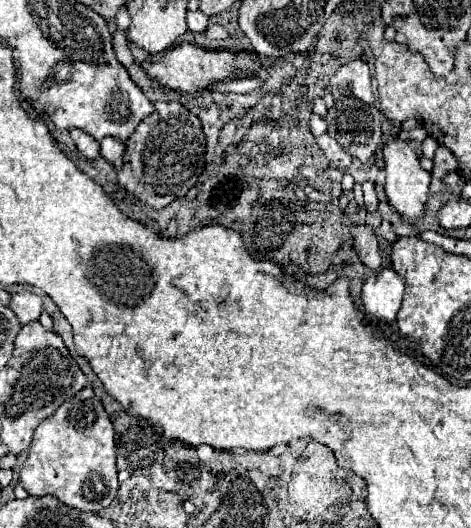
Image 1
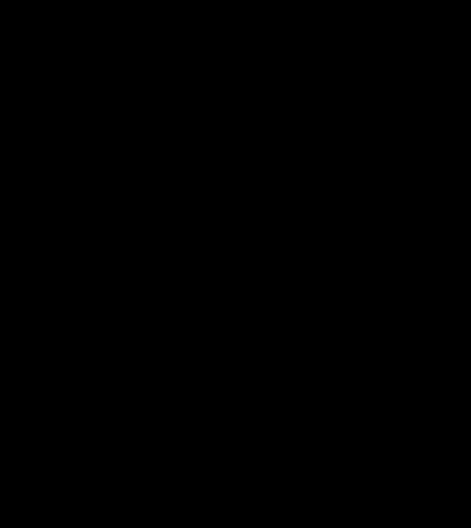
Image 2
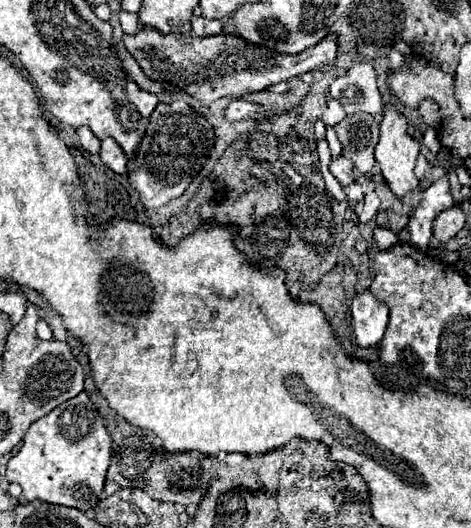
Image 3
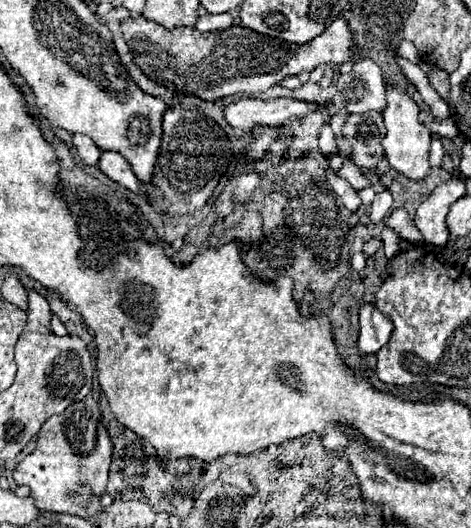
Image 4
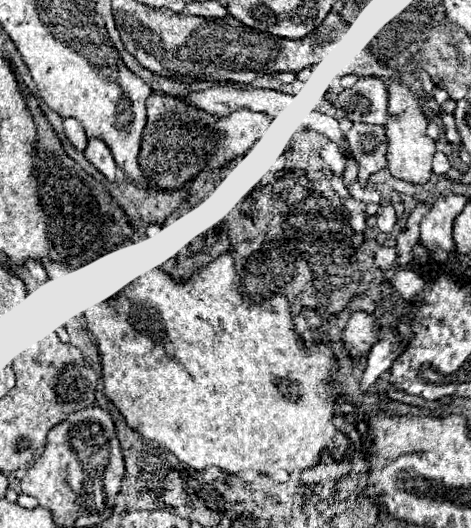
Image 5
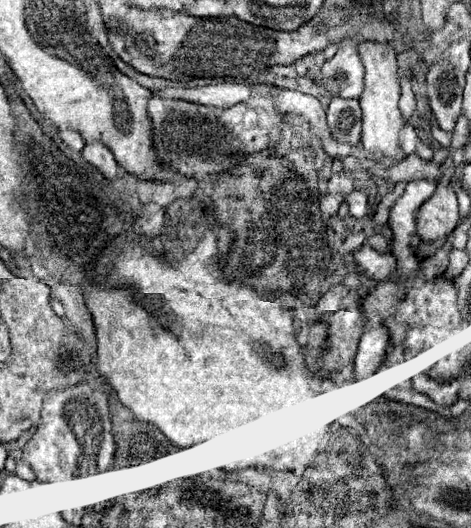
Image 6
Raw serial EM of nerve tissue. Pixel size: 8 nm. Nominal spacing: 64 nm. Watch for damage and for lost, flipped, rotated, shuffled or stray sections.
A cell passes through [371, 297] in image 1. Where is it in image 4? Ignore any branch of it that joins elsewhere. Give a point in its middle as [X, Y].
[375, 330]

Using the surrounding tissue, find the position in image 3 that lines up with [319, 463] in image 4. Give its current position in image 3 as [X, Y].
[327, 472]

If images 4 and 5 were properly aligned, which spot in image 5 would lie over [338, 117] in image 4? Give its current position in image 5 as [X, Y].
[339, 128]

